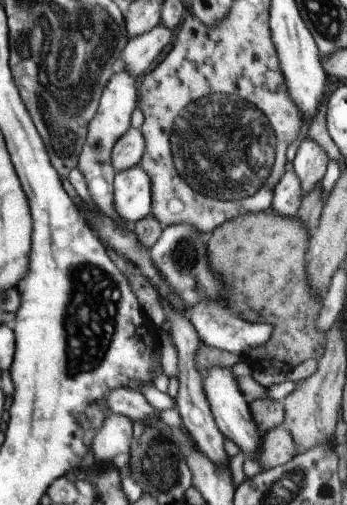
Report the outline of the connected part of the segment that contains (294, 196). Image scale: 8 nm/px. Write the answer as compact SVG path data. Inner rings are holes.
M285 171L274 187L271 210L284 218L294 218L302 204L302 187L294 171Z

